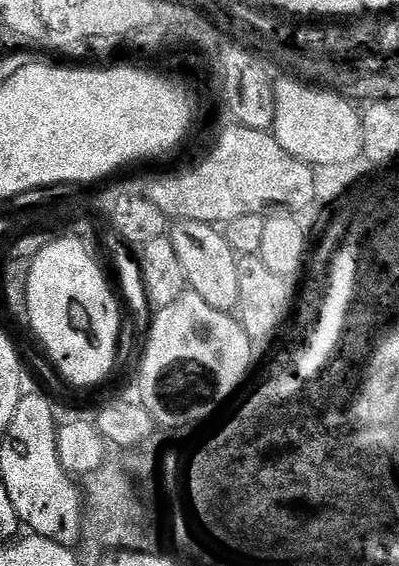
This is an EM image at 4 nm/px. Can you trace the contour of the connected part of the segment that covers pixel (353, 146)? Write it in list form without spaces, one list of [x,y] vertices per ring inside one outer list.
[[[287,83],[279,86],[279,96],[279,128],[273,135],[285,150],[289,150],[289,154],[293,154],[293,158],[306,164],[328,167],[339,164],[339,160],[351,160],[351,156],[359,152],[359,121],[347,104]]]

